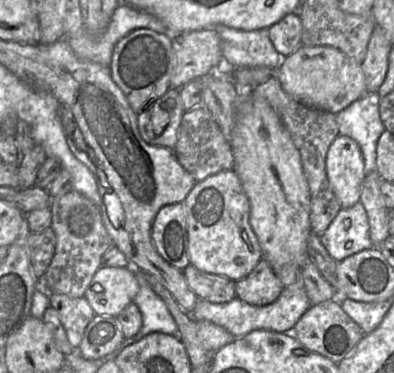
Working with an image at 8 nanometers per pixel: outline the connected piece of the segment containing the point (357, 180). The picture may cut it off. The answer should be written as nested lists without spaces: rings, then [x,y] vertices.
[[[338,135],[333,140],[326,155],[326,173],[341,208],[350,208],[360,200],[365,166],[354,139]]]

